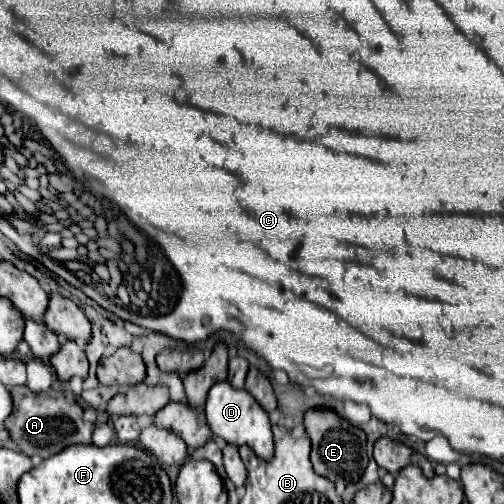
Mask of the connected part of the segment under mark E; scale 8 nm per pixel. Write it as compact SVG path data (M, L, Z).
M308 410L304 416L304 430L310 438L312 452L310 460L314 464L314 472L328 478L336 484L336 480L344 480L346 484L358 482L368 466L366 454L366 434L360 428L342 428L344 420L332 410Z

